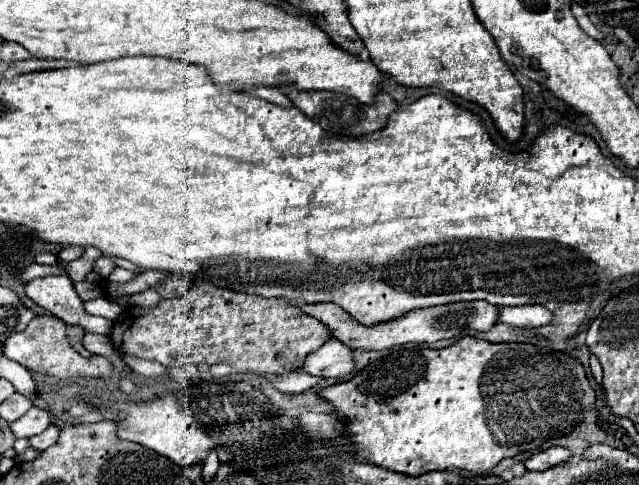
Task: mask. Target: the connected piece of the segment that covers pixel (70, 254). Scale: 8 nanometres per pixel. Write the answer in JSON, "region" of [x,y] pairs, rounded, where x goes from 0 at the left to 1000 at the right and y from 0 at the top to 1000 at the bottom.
{"region":[[[105,507],[105,511],[99,511],[92,524],[89,524],[89,532],[95,536],[95,540],[111,540],[121,536],[121,532],[127,532],[130,528],[130,520],[133,520],[133,511],[127,507]]]}

